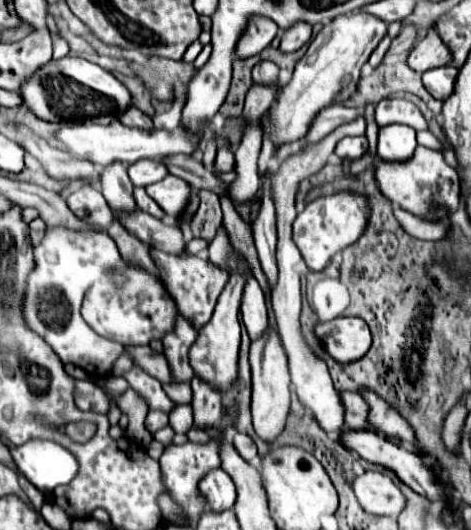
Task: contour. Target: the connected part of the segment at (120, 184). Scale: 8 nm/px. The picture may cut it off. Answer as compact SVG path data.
M118 161L112 165L106 165L100 177L100 183L102 183L102 195L106 197L114 213L124 213L124 211L132 213L138 209L132 197L134 185L126 173L126 165Z

